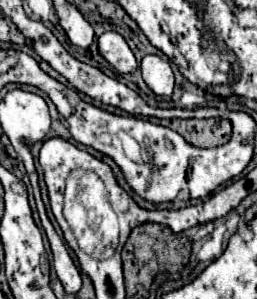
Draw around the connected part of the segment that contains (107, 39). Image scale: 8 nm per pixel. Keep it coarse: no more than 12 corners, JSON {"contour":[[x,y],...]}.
{"contour":[[116,32],[100,36],[100,54],[120,72],[136,72],[136,58]]}

